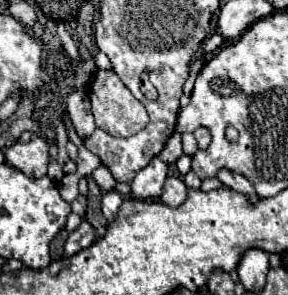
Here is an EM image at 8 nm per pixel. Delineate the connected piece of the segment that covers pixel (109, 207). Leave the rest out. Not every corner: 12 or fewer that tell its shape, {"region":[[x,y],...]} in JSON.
{"region":[[117,190],[103,194],[101,208],[107,222],[117,218],[121,194]]}

